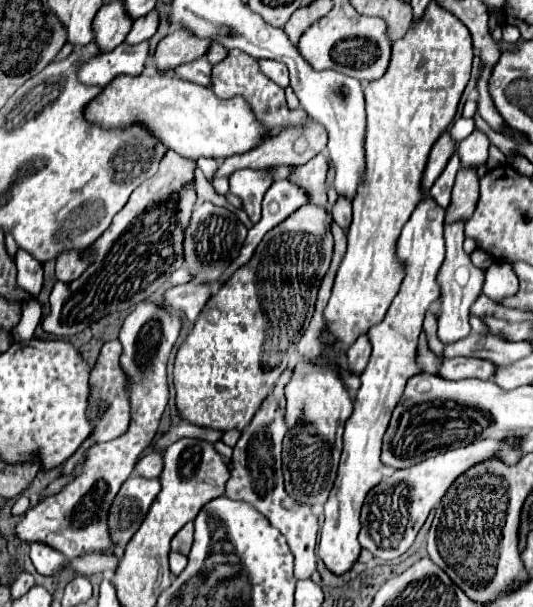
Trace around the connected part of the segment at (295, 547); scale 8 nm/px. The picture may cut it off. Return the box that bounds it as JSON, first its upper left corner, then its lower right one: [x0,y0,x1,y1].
[225,397,319,579]

